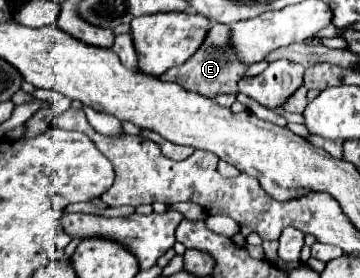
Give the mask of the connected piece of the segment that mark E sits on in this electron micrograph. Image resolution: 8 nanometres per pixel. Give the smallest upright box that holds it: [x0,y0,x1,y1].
[162,23,248,97]

